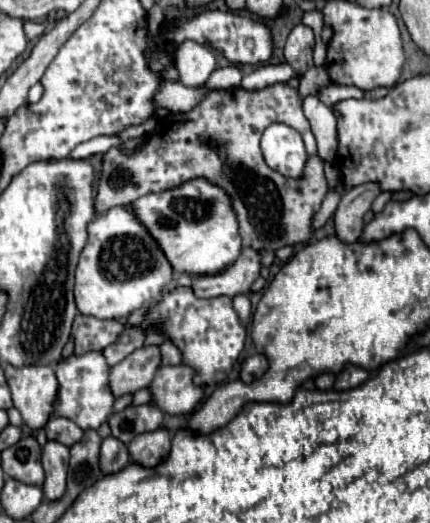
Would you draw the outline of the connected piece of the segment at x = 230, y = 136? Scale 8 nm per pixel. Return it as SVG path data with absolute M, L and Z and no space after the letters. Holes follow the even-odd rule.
M273 84L255 92L243 88L211 92L187 114L175 114L159 122L143 150L123 154L119 148L111 148L103 158L95 210L101 214L113 206L131 204L149 192L161 192L197 176L205 176L231 194L245 248L275 252L283 246L309 242L313 238L313 216L321 208L329 186L323 174L323 162L317 156L315 136L303 114L299 90L289 84ZM273 122L287 122L295 130L305 130L305 146L311 162L307 162L299 180L275 174L261 156L261 134Z

